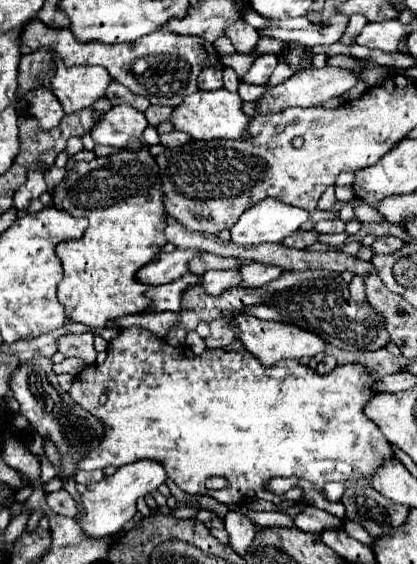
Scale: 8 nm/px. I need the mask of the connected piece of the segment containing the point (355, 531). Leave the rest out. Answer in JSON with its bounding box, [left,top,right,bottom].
[344,520,374,548]

